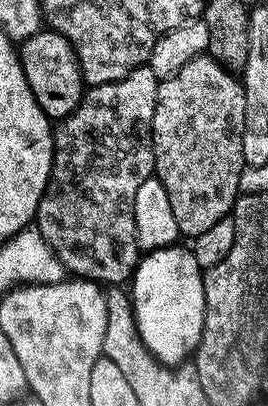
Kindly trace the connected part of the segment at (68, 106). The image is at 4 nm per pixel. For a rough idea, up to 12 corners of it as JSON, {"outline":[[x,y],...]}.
{"outline":[[58,31],[21,40],[24,77],[51,121],[80,105],[78,58]]}

